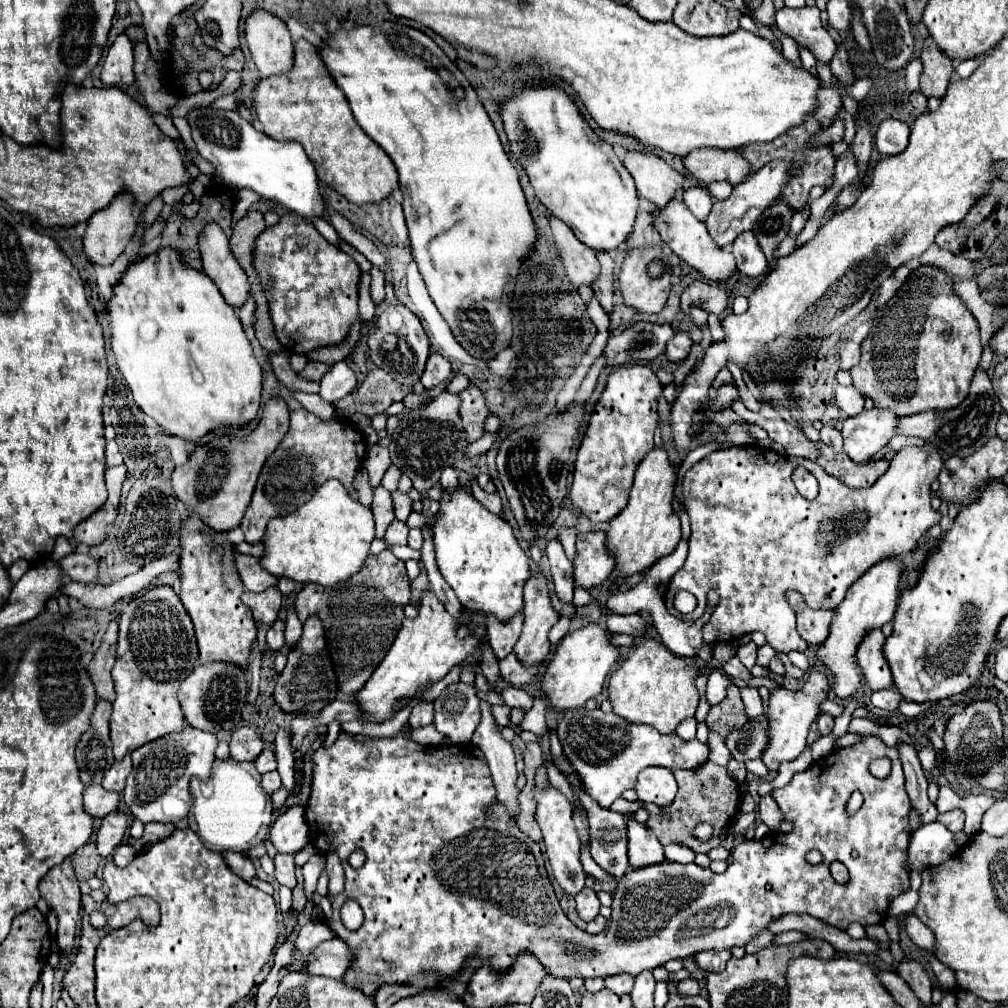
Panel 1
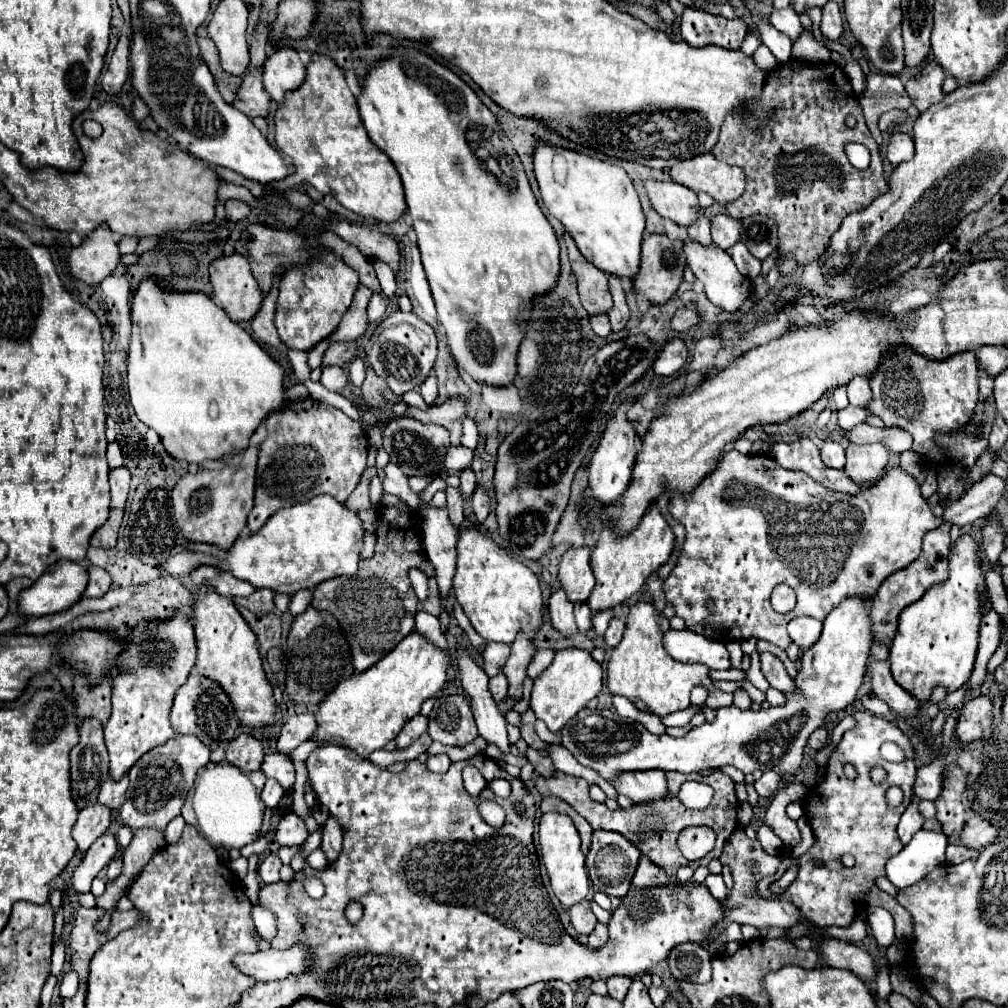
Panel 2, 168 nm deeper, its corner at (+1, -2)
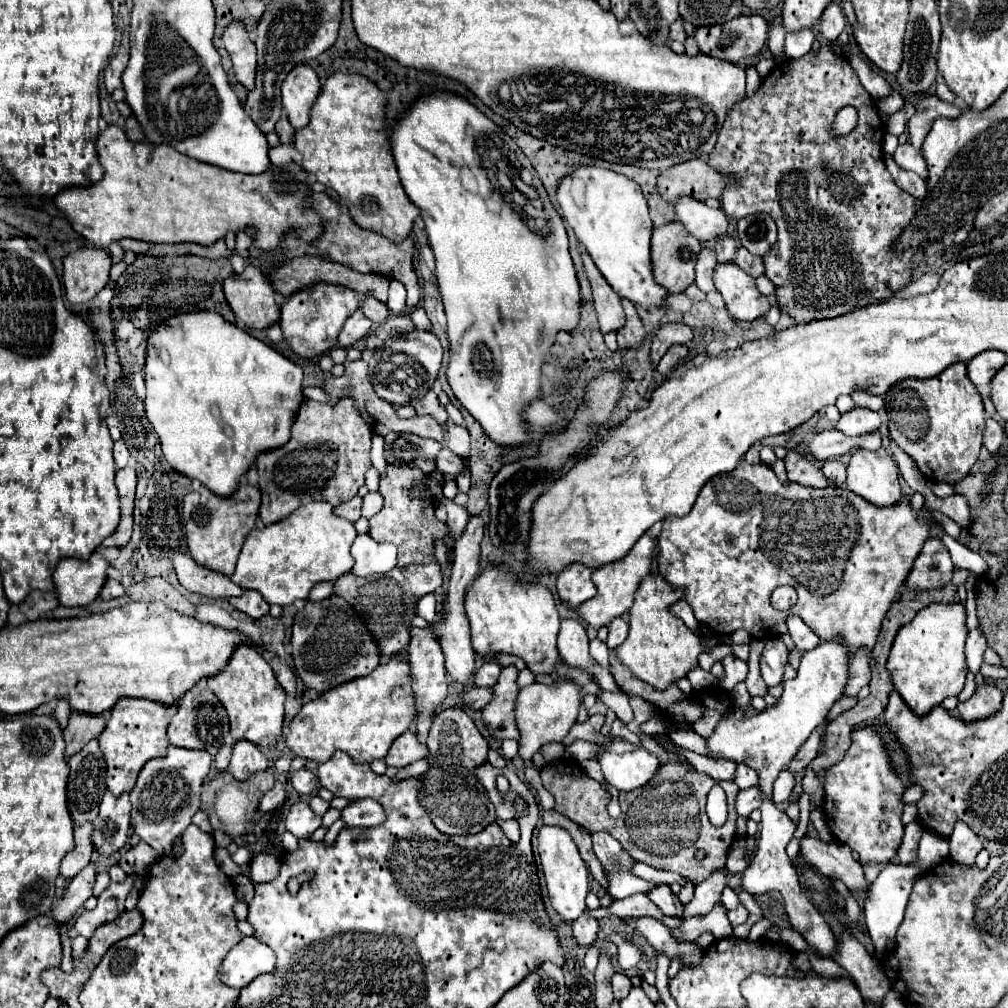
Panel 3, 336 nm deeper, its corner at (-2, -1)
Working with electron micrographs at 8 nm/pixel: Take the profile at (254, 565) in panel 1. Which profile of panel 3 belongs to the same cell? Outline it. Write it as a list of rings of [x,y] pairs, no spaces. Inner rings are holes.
[[[177,553],[173,555],[173,567],[179,583],[191,591],[205,597],[239,597],[243,589],[235,585],[227,575],[219,575],[217,571],[209,571],[195,563],[189,555]]]

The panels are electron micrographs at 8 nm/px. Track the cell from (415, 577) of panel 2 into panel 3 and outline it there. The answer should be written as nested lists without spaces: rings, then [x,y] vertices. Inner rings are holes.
[[[425,595],[417,601],[415,605],[415,613],[419,617],[423,617],[427,623],[433,623],[433,619],[437,619],[437,609],[435,609],[435,595]]]

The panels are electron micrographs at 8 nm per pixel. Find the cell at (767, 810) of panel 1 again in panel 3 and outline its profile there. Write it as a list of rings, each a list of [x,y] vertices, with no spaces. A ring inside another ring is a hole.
[[[803,837],[801,839],[801,853],[805,855],[805,861],[813,867],[817,867],[825,877],[837,877],[841,879],[849,891],[863,893],[867,891],[869,883],[863,875],[863,869],[859,869],[859,863],[853,859],[851,847],[845,843],[819,843],[819,839]]]

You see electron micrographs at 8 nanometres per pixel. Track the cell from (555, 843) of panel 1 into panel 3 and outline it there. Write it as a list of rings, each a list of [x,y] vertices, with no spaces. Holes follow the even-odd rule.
[[[541,827],[537,835],[537,849],[539,849],[539,859],[543,867],[549,901],[563,921],[573,923],[585,911],[585,895],[589,893],[587,865],[581,859],[579,849],[573,843],[571,835],[561,827]]]

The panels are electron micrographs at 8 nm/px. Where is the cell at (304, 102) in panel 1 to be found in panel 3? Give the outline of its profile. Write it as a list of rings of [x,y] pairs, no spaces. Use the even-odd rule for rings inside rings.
[[[333,73],[329,75],[327,83],[323,85],[313,111],[311,111],[311,121],[307,127],[299,129],[295,133],[295,149],[301,153],[301,165],[317,177],[319,183],[325,187],[331,187],[339,193],[339,197],[347,203],[351,219],[369,231],[375,231],[389,241],[401,243],[407,239],[407,235],[413,229],[413,221],[419,217],[419,209],[411,203],[407,197],[397,165],[393,159],[391,143],[389,143],[389,133],[385,125],[385,111],[387,111],[387,99],[381,93],[381,89],[369,81],[363,75],[343,75],[343,73]]]

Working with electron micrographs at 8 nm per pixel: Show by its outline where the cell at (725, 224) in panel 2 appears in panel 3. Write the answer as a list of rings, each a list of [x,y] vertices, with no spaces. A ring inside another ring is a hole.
[[[723,235],[723,239],[717,239],[715,255],[717,255],[719,263],[731,263],[735,259],[735,251],[737,251],[737,245],[735,245],[733,237]]]

